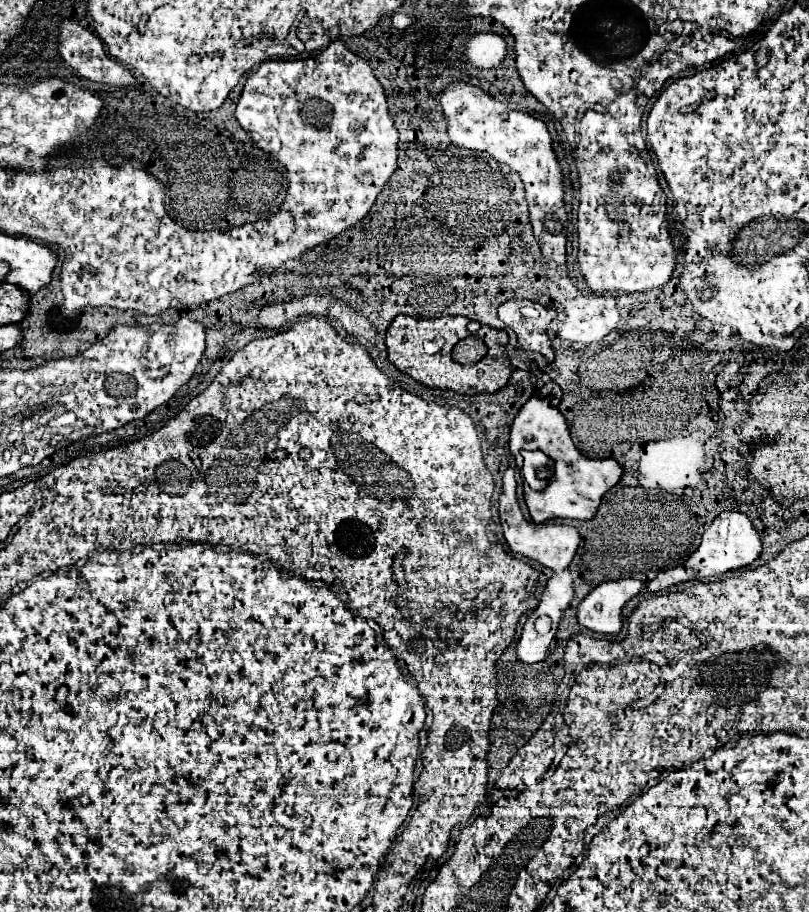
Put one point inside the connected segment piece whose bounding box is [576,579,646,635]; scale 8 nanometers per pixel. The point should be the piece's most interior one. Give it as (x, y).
(601, 611)

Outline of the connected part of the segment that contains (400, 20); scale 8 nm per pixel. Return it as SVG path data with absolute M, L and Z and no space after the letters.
M394 13L394 15L390 17L390 21L392 21L394 27L400 30L406 30L407 28L414 26L414 23L416 23L416 19L404 13Z

